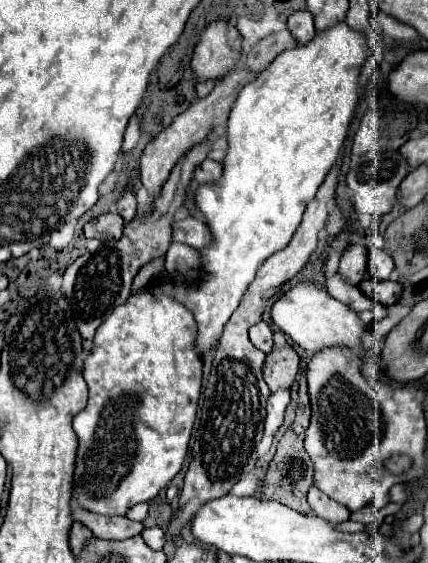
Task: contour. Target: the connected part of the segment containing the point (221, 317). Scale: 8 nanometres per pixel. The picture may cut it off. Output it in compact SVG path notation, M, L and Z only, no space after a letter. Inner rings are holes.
M337 22L335 26L317 32L309 44L281 52L255 82L243 86L239 92L227 122L229 152L223 162L223 178L211 186L199 186L195 194L197 206L205 214L209 230L215 238L213 246L201 250L205 274L201 282L193 286L173 284L169 280L159 284L161 290L171 290L193 312L199 326L197 350L201 356L217 346L227 320L239 306L243 292L255 278L255 272L263 260L283 250L283 246L287 246L293 238L307 204L315 198L345 144L349 124L361 100L361 72L365 62L371 56L381 62L383 54L389 50L391 44L381 40L379 32L353 30L347 22Z

